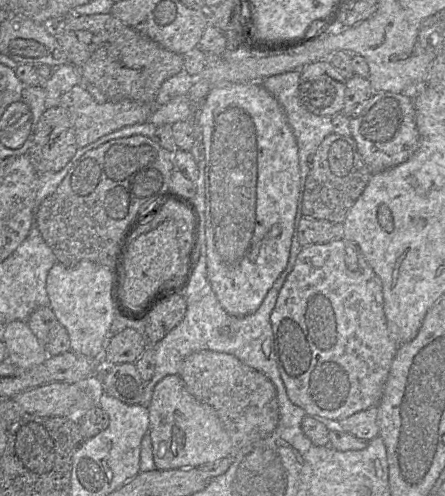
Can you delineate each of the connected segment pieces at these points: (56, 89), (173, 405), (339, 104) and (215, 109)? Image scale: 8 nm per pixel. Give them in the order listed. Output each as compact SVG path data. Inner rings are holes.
M70 63L53 68L50 79L41 84L46 93L45 108L58 106L64 93L76 85L85 88L87 84L79 69Z
M179 374L168 375L157 383L148 410L156 469L197 468L233 455L230 437L219 415L188 392Z
M329 59L310 63L299 71L300 99L310 112L327 117L342 113L347 79Z
M244 82L234 84L217 84L211 87L204 102L195 107L188 95L171 98L161 106L154 106L149 121L156 127L172 125L178 121L192 121L196 126L196 139L202 135L205 160L205 233L206 233L206 266L212 289L220 305L231 315L246 316L254 313L263 302L269 289L287 266L293 235L298 236L298 225L302 214L303 194L299 192L300 169L298 163L298 146L286 115L275 99L260 82Z

